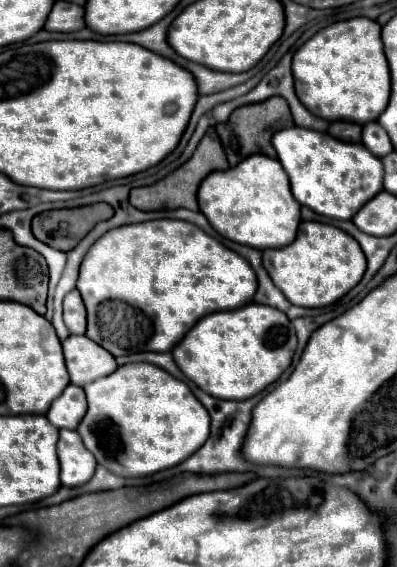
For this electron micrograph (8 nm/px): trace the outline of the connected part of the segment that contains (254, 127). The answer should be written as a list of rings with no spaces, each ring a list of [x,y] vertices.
[[[270,97],[270,99],[262,101],[262,103],[252,103],[252,105],[238,107],[230,115],[228,123],[218,123],[216,125],[216,131],[218,131],[220,139],[222,139],[224,151],[228,155],[228,163],[230,163],[230,167],[234,167],[236,163],[250,157],[252,153],[264,153],[268,157],[276,157],[276,151],[274,151],[270,139],[272,139],[272,135],[276,131],[286,129],[286,127],[294,127],[288,103],[282,97]]]

